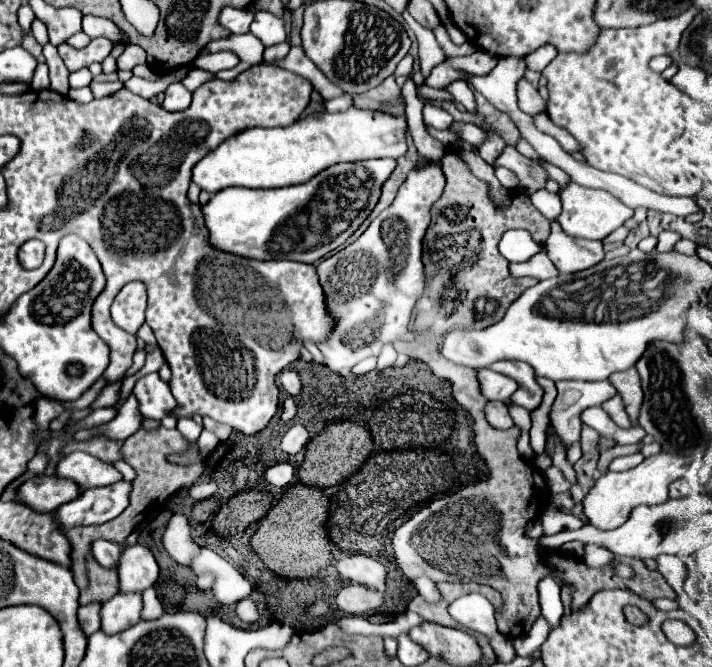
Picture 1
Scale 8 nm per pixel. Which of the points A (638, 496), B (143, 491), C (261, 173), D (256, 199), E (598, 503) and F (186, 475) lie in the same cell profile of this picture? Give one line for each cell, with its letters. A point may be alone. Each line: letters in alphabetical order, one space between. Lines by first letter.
A E
B F
C
D

